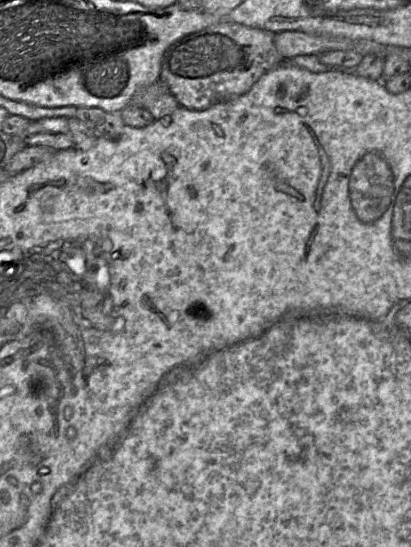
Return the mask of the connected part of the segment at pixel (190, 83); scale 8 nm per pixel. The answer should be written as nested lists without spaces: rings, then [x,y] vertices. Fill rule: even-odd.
[[[224,22],[191,33],[164,53],[160,80],[167,84],[179,104],[191,110],[211,106],[247,93],[268,71],[285,60],[278,53],[272,31]]]

